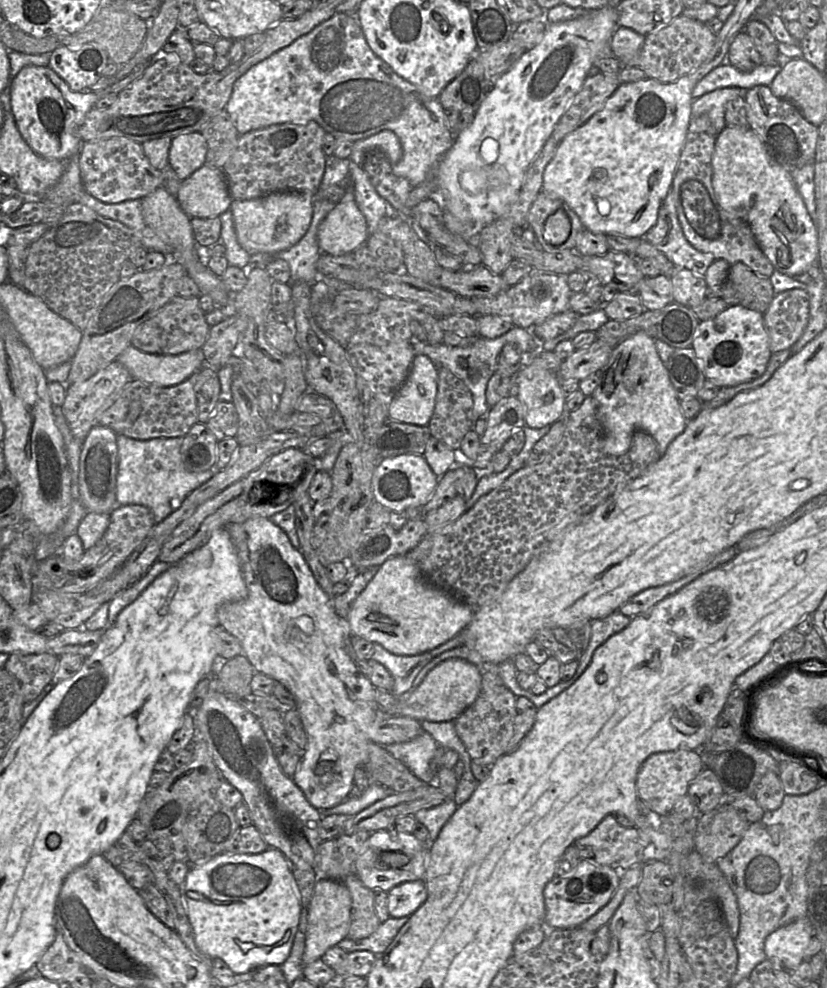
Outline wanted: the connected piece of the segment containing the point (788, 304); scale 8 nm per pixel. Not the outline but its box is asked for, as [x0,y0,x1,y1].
[764,288,810,353]

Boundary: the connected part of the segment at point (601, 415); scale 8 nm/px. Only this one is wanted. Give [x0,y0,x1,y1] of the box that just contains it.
[592,332,686,455]

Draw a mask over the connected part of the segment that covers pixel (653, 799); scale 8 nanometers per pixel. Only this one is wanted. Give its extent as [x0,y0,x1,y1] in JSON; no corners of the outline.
[636,749,703,817]

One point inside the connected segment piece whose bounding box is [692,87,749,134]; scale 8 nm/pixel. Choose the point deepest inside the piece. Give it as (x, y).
(713, 104)

